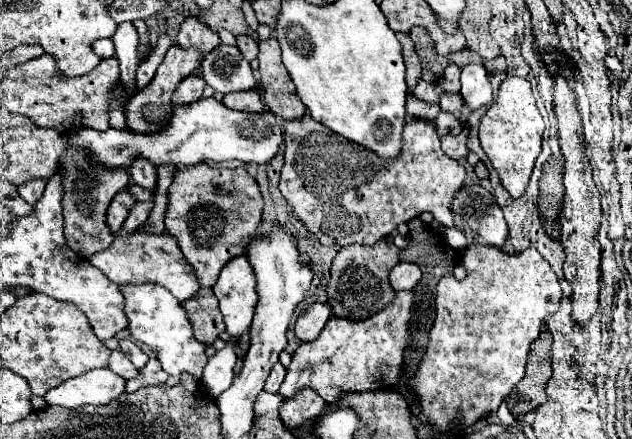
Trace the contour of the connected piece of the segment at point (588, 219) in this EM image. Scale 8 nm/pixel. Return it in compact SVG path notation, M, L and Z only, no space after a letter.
M553 77L553 109L557 115L557 133L559 133L559 147L565 157L563 169L563 209L561 209L561 243L565 247L565 263L563 273L565 279L573 287L573 319L583 325L591 319L597 311L597 297L599 297L599 265L601 265L601 247L597 241L599 227L601 227L601 205L599 205L599 191L593 183L591 163L585 157L585 141L583 141L583 127L577 111L575 95L569 95L569 83L565 77Z

